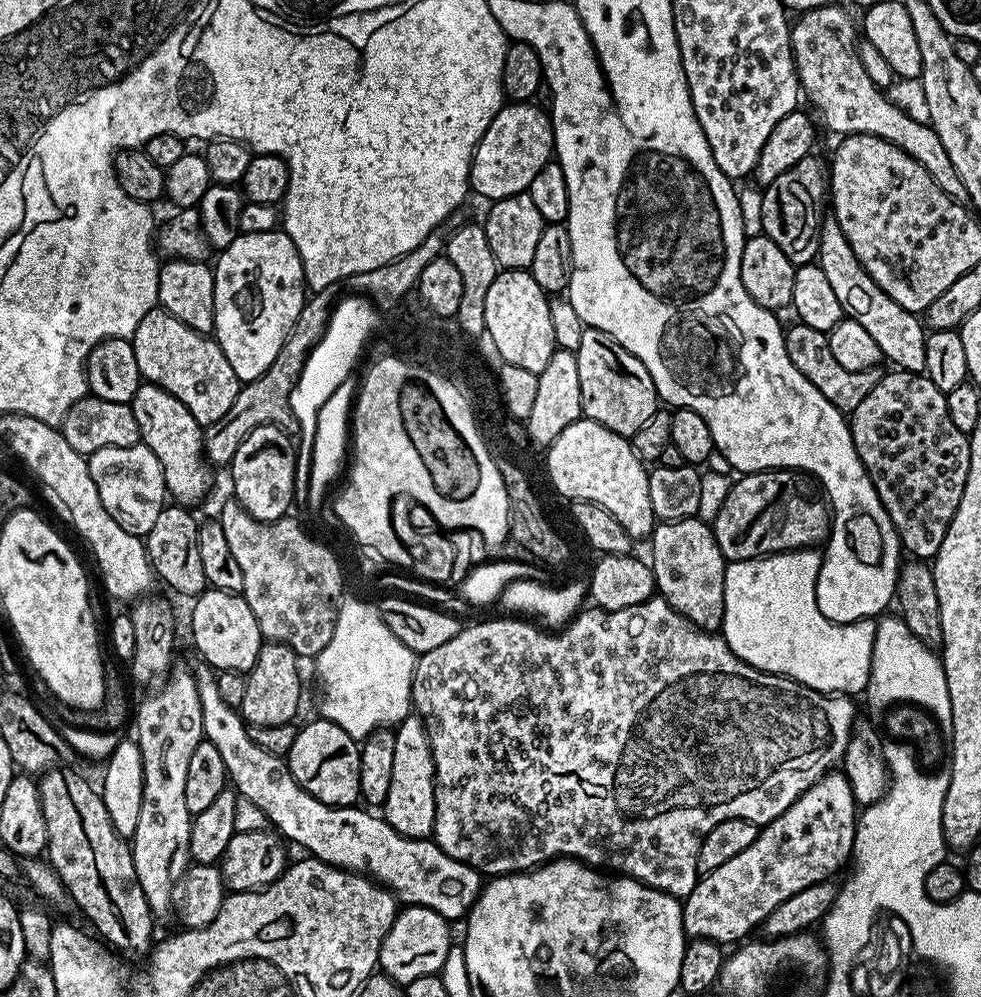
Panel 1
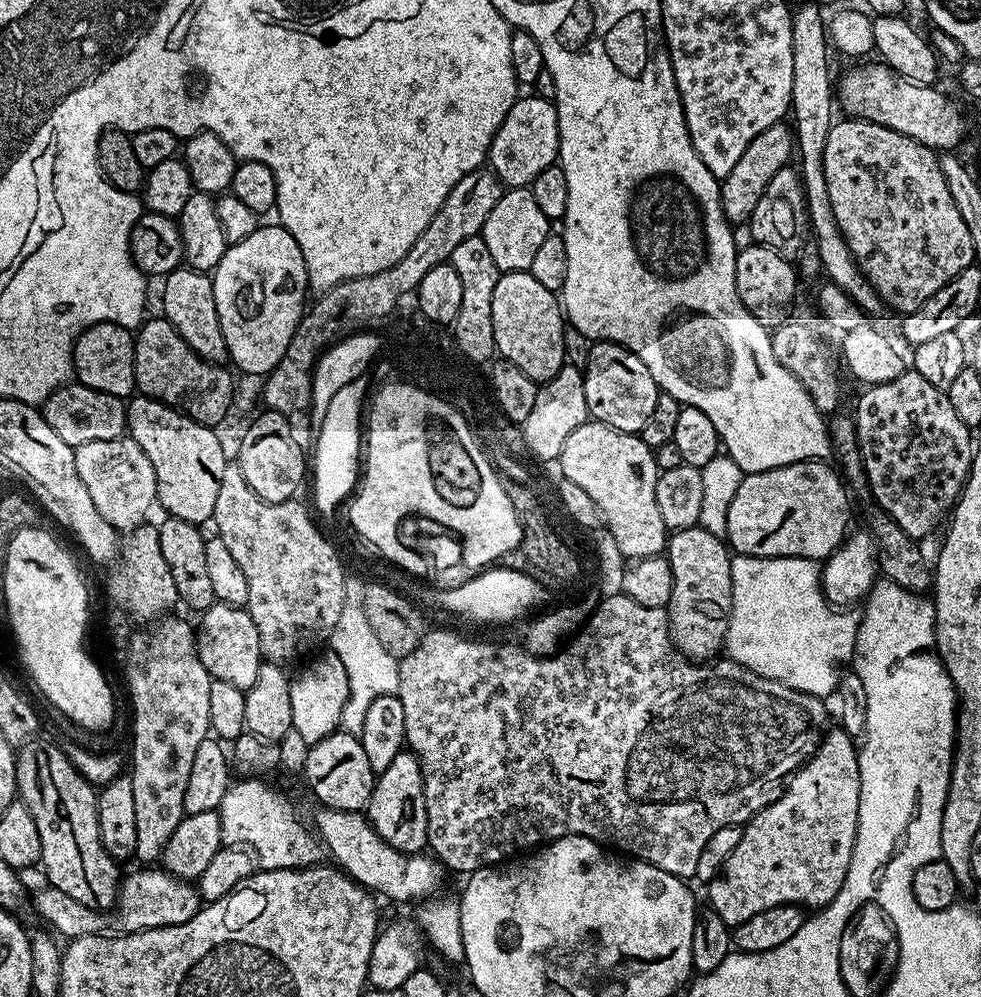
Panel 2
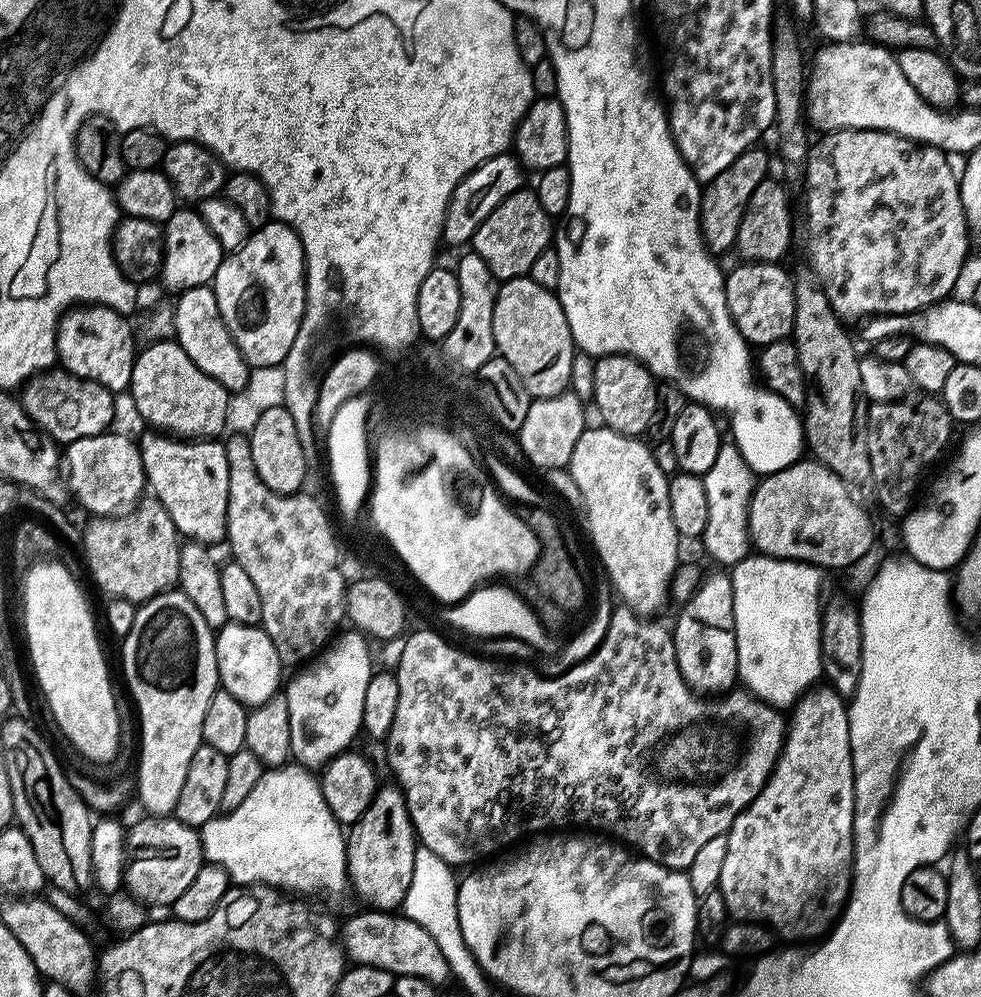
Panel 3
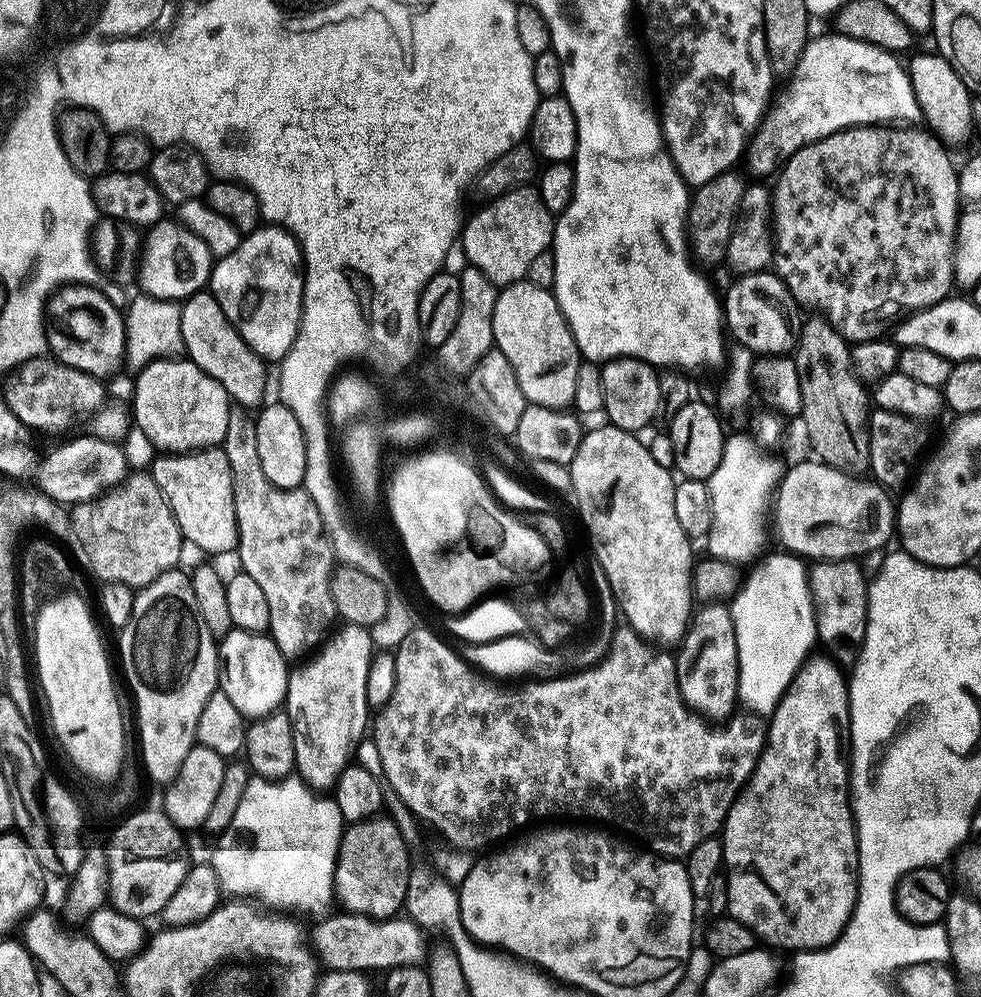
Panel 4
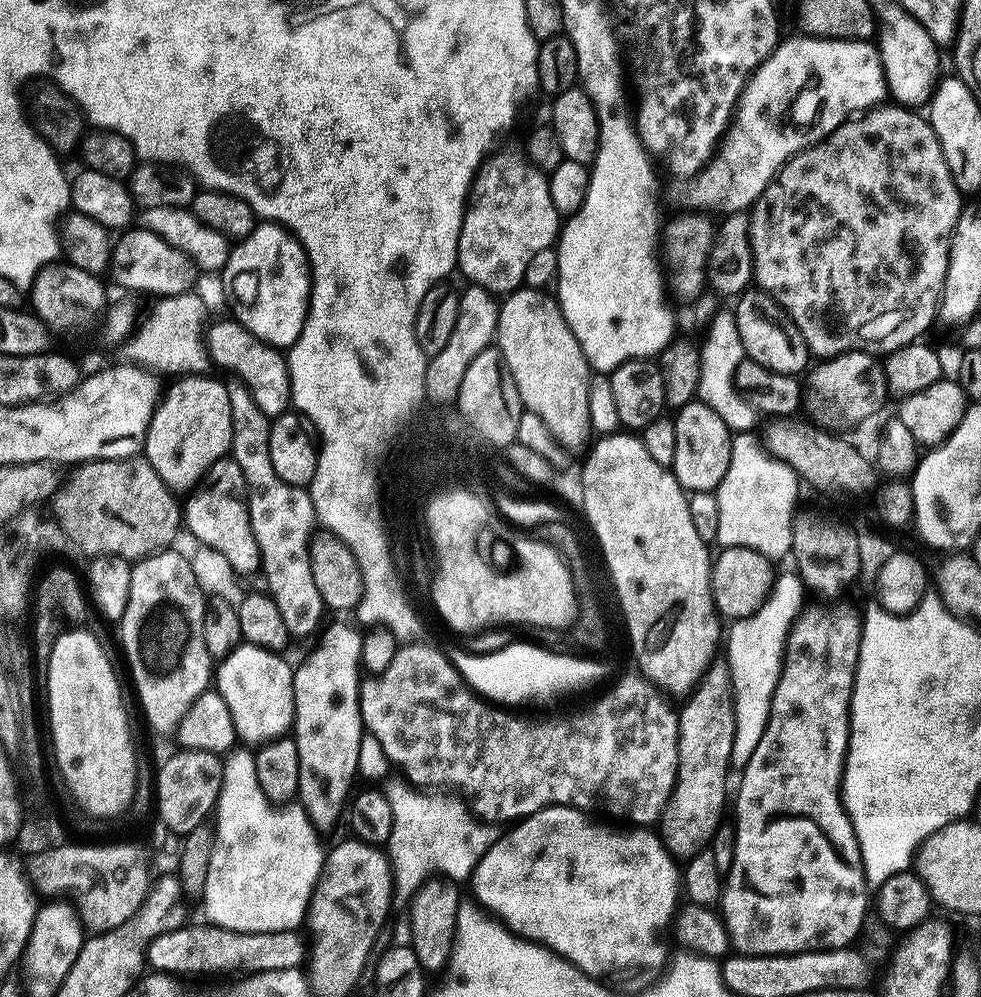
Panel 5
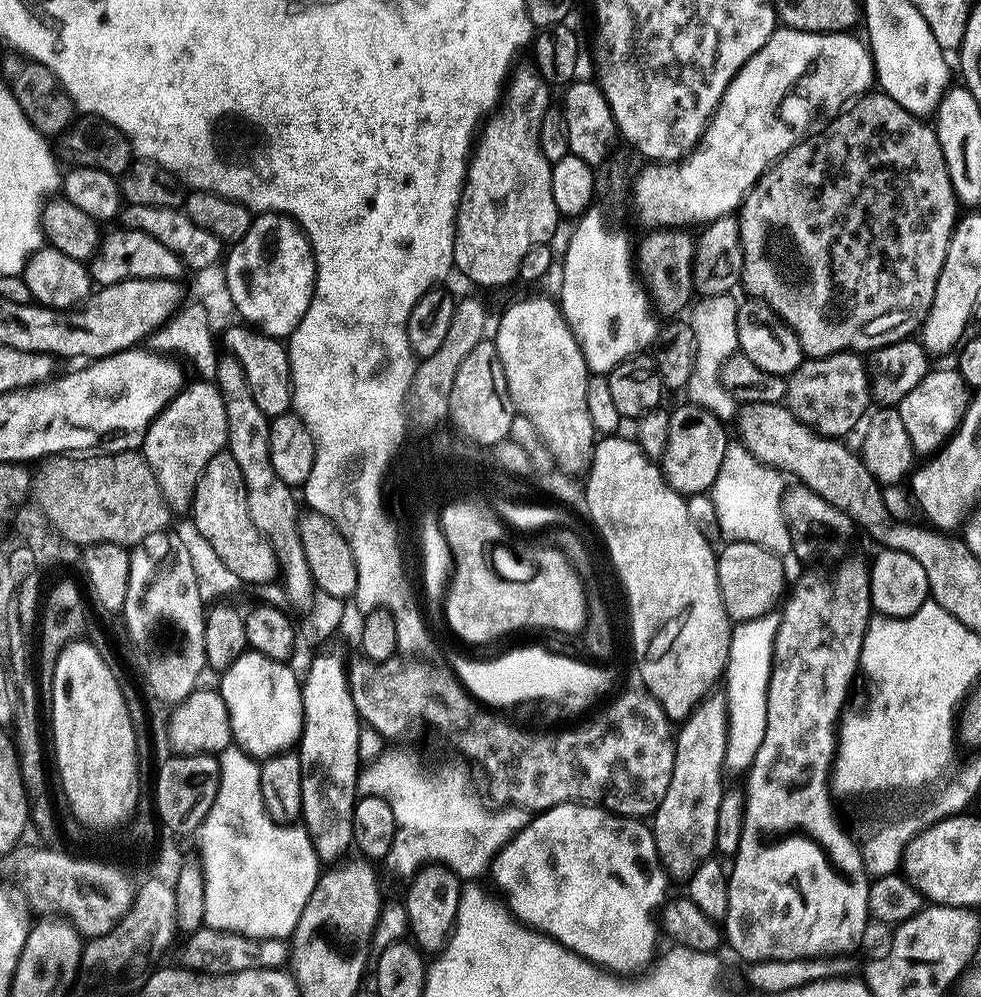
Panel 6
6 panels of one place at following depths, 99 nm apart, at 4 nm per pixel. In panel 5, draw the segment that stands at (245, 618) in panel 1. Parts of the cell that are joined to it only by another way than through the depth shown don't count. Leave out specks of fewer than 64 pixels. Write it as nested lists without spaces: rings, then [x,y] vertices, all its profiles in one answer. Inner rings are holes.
[[[244,642],[229,656],[219,661],[214,672],[214,688],[226,698],[230,714],[234,718],[236,735],[248,746],[259,746],[283,736],[293,727],[296,707],[292,693],[293,665],[284,661],[283,655],[267,652]]]

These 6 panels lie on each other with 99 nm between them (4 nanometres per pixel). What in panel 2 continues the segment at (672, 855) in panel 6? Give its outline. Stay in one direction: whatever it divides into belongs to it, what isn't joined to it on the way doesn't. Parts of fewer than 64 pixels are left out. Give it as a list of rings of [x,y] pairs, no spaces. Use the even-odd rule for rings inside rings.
[[[697,526],[669,535],[666,559],[672,573],[672,594],[666,609],[672,640],[690,660],[715,661],[725,651],[728,619],[732,617],[730,549],[721,537]]]

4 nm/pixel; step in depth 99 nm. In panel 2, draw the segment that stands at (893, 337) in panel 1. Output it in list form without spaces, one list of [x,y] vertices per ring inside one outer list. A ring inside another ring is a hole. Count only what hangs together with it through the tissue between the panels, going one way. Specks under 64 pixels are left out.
[[[804,4],[792,15],[791,42],[794,50],[794,83],[791,86],[790,114],[794,131],[794,142],[800,164],[801,183],[804,185],[805,205],[808,213],[810,230],[814,243],[818,246],[821,269],[825,277],[838,286],[867,315],[878,313],[884,308],[884,303],[876,292],[876,288],[865,280],[859,264],[853,258],[848,243],[841,234],[837,220],[834,218],[833,207],[830,206],[829,191],[826,190],[824,170],[824,154],[826,138],[834,123],[832,104],[834,108],[834,80],[830,78],[828,52],[830,44],[827,39],[827,29],[814,4]]]

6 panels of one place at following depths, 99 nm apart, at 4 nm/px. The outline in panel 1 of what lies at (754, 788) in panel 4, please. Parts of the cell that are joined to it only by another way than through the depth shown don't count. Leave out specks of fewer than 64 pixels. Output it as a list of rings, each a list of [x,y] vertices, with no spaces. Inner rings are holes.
[[[843,771],[825,772],[821,780],[814,782],[814,786],[802,793],[781,816],[763,825],[757,831],[754,842],[750,842],[750,846],[746,846],[742,854],[734,854],[730,862],[722,862],[718,870],[703,873],[697,879],[692,893],[682,900],[685,937],[715,940],[721,946],[729,946],[728,944],[732,943],[735,945],[747,937],[744,936],[747,932],[755,933],[766,914],[774,910],[774,906],[782,906],[786,898],[794,898],[794,894],[806,890],[806,886],[831,881],[832,875],[847,860],[849,863],[853,855],[856,847],[857,819],[858,805]]]

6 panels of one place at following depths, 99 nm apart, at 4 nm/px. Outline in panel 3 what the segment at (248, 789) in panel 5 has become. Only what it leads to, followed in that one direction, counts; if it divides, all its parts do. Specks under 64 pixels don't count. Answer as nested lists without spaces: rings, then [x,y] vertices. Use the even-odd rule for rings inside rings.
[[[289,762],[269,767],[262,778],[258,778],[258,786],[242,798],[234,811],[224,812],[219,818],[206,822],[198,831],[205,861],[226,869],[233,885],[271,884],[292,894],[349,891],[345,829],[334,818],[330,806],[326,806],[319,779],[302,764]]]

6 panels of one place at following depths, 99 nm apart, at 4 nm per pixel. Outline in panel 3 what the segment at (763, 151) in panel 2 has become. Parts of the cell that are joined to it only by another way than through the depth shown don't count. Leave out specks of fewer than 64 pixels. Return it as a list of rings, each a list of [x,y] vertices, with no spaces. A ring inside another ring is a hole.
[[[760,146],[747,148],[718,178],[707,181],[700,193],[700,225],[704,241],[708,243],[708,251],[721,254],[729,248],[735,249],[738,238],[738,226],[742,226],[742,214],[746,214],[746,206],[750,202],[750,194],[758,190],[762,181],[769,179],[768,156]]]

